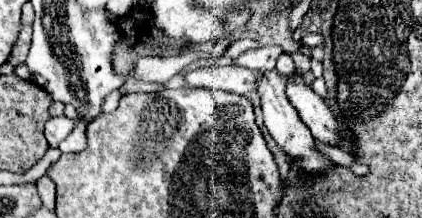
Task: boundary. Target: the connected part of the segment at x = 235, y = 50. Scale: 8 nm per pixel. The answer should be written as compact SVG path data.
M245 38L232 43L224 53L224 56L237 58L240 54L244 53L246 50L260 47L261 44L256 40Z

